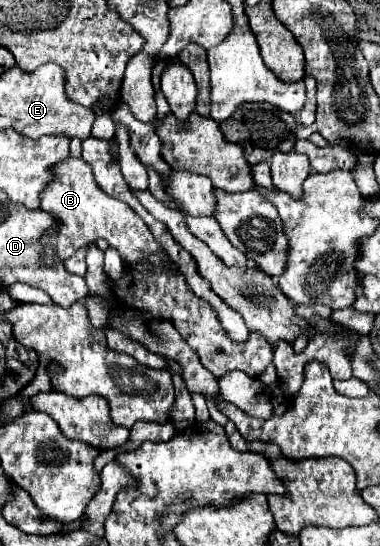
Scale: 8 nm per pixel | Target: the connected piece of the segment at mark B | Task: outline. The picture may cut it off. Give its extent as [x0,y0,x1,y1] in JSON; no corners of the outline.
[41,159,165,269]

